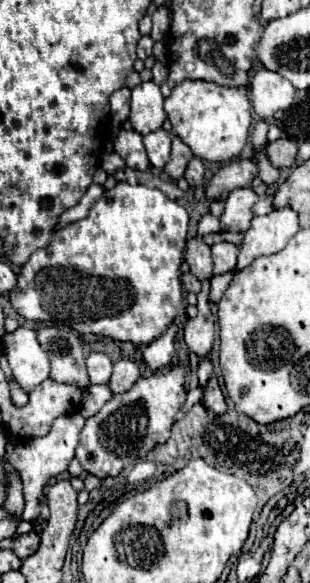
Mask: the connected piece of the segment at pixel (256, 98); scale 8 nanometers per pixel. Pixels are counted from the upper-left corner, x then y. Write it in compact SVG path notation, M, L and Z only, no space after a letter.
M258 70L250 80L250 100L262 120L270 120L278 110L294 104L294 86L270 70Z

